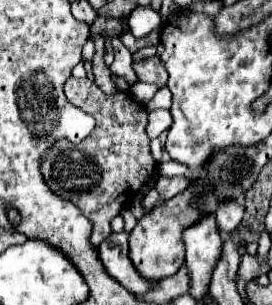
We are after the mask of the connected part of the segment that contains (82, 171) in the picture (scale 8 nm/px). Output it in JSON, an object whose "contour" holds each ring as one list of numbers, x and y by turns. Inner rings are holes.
{"contour":[[71,77,65,83,65,95,73,105,91,113,97,125,93,133,77,145,65,139,57,141,53,149,43,155,41,171,49,189,73,201,93,223,91,243,97,247,111,235,111,219,119,215,123,205,129,203,145,183,149,183,157,169,145,131,147,111,127,93,117,93,115,97,105,95,91,79,79,81]]}

